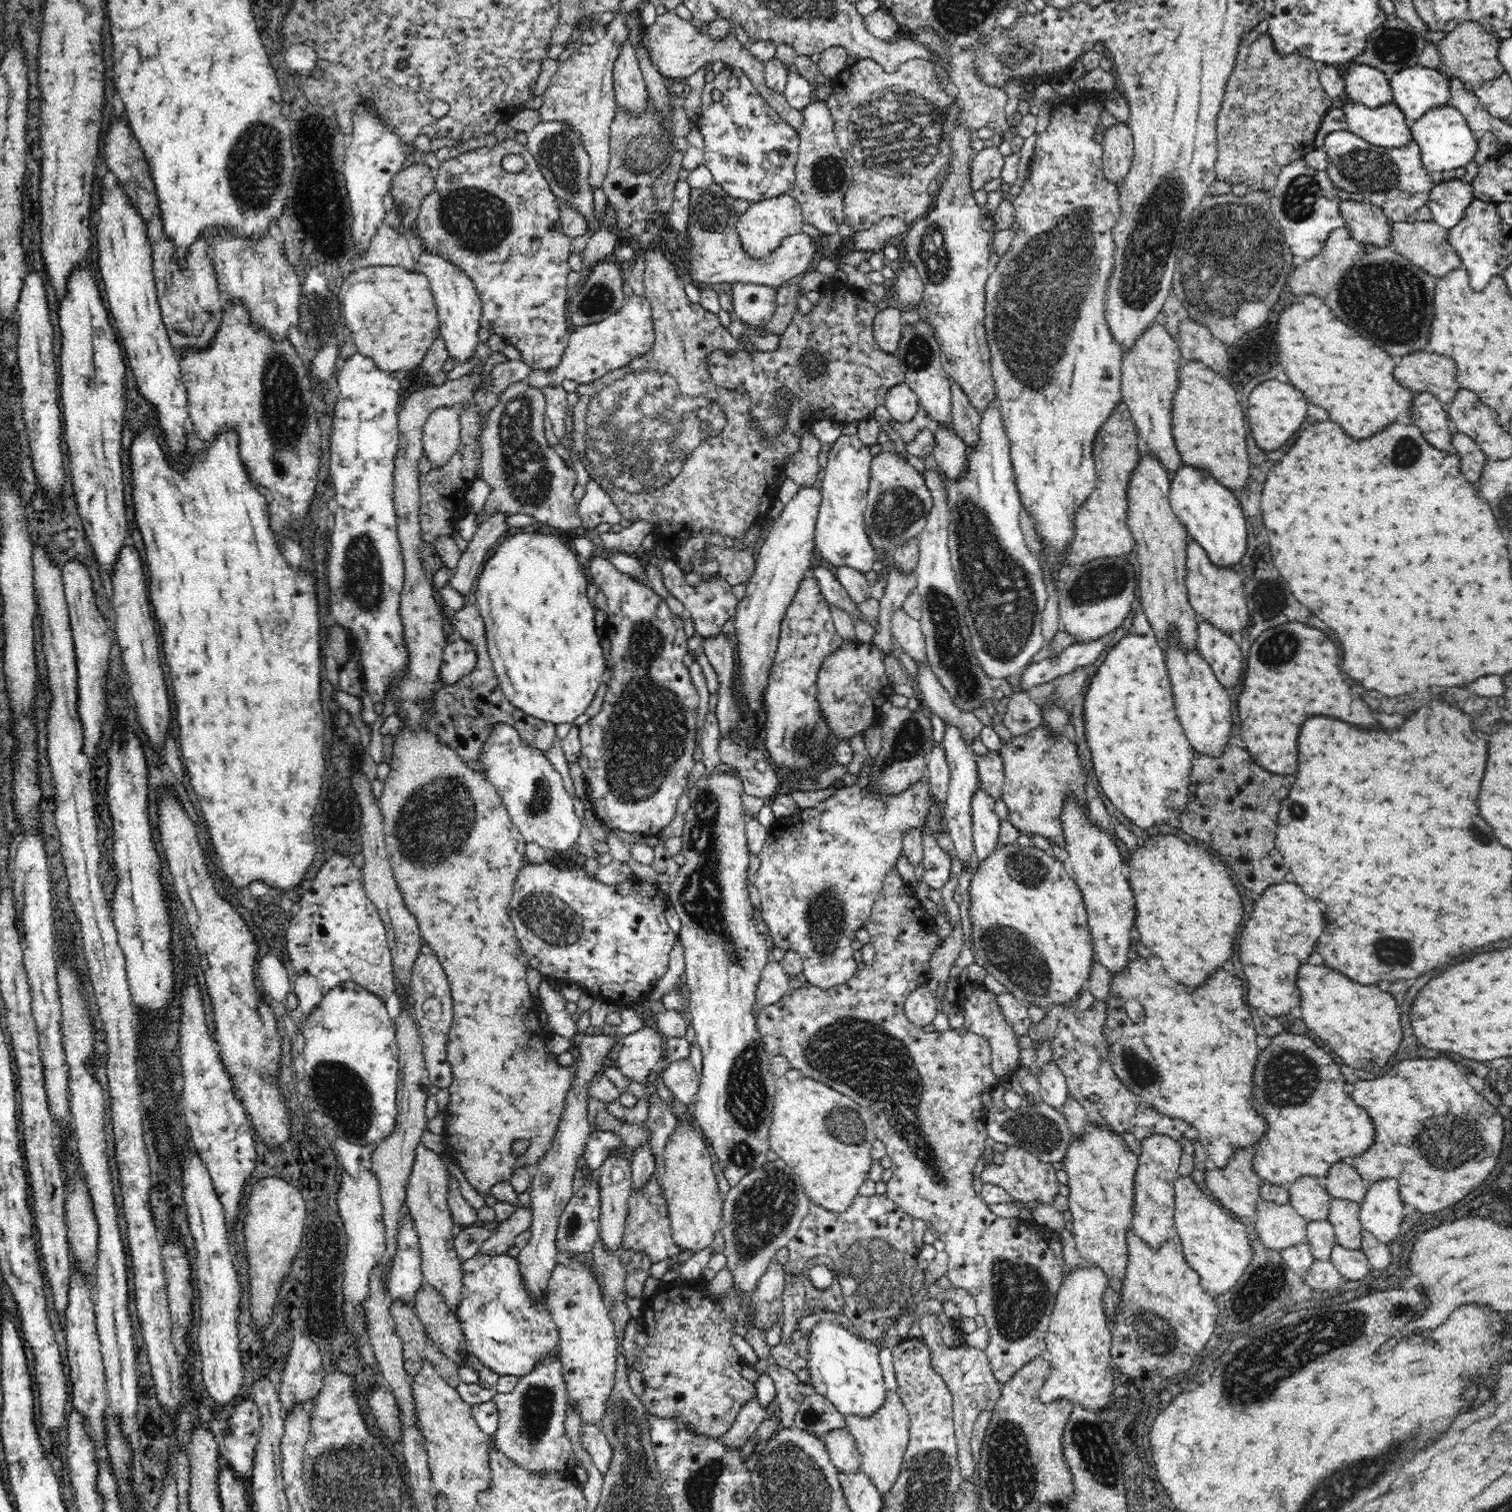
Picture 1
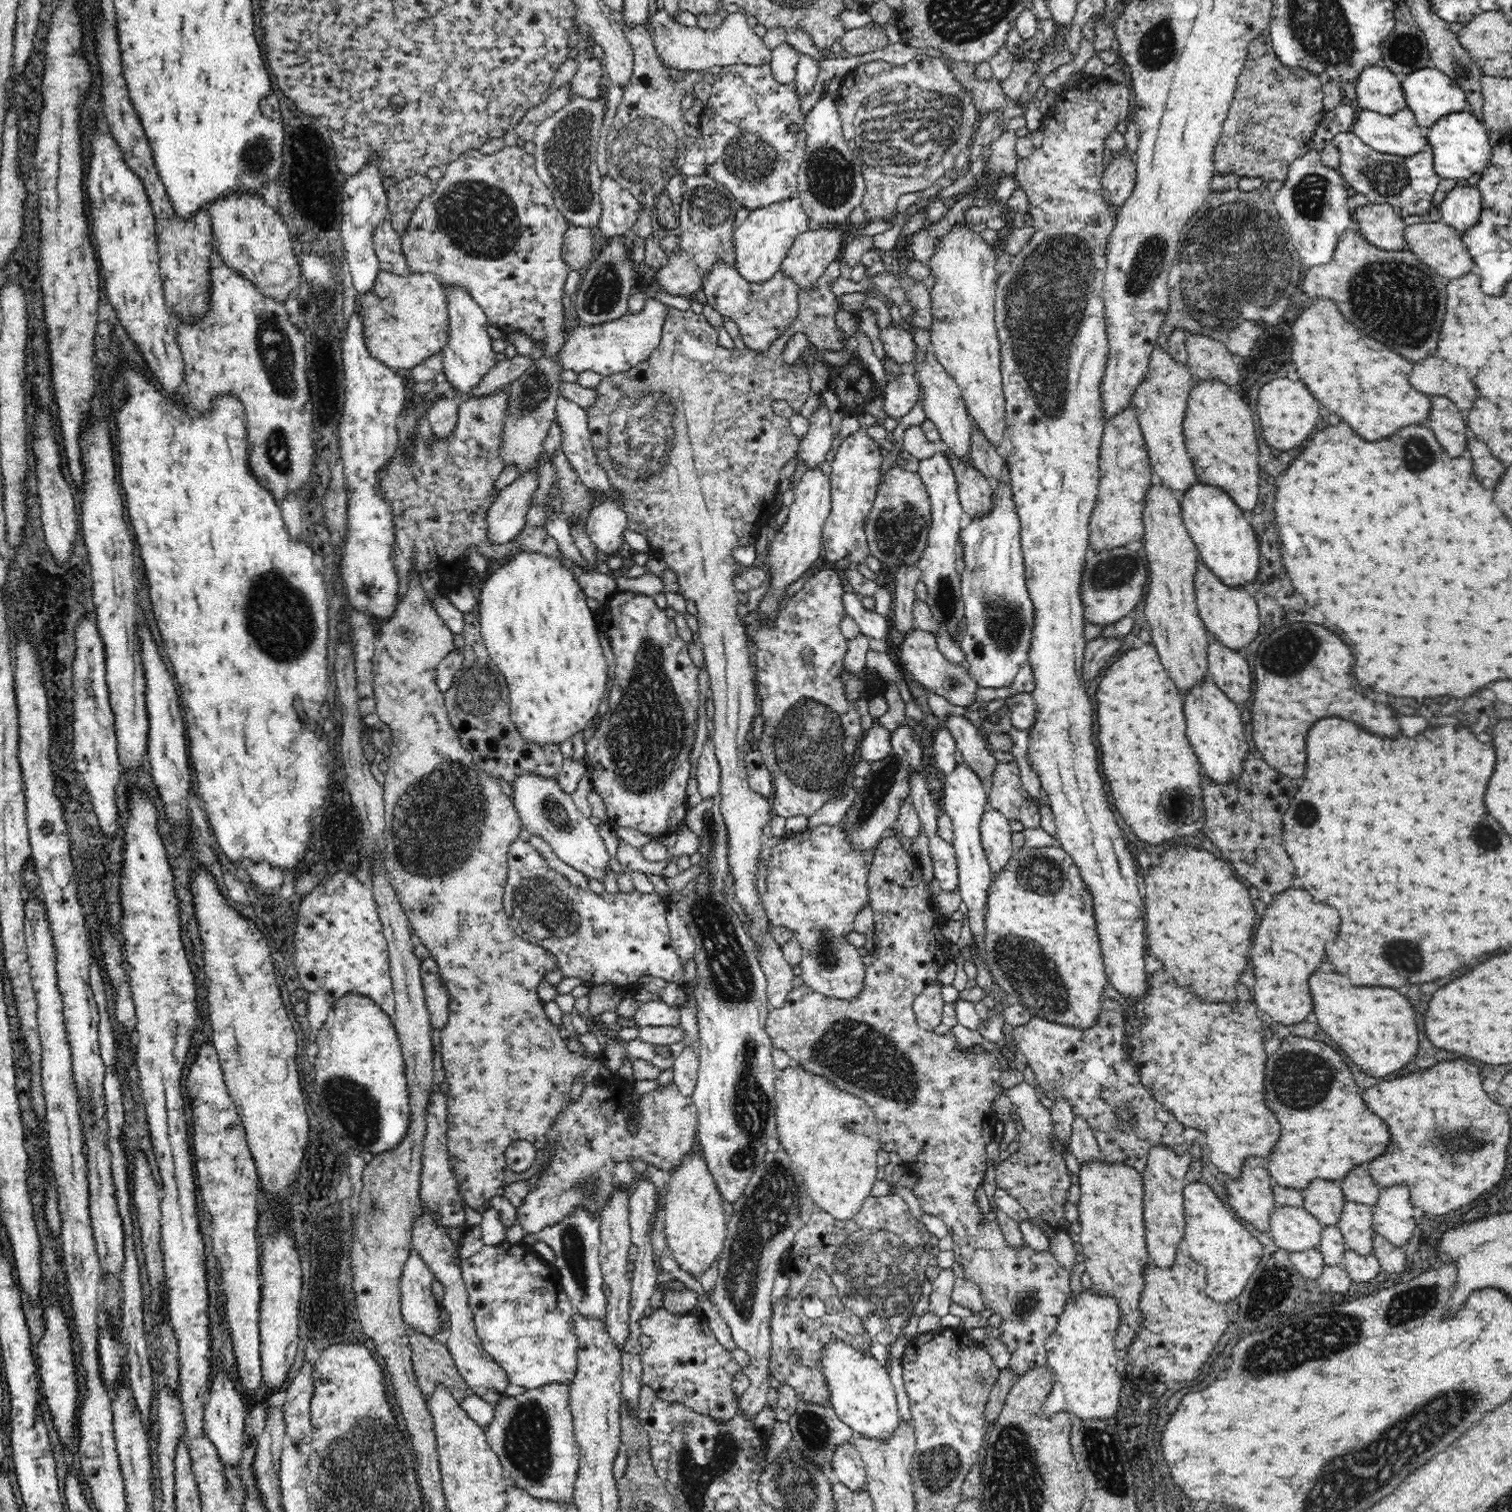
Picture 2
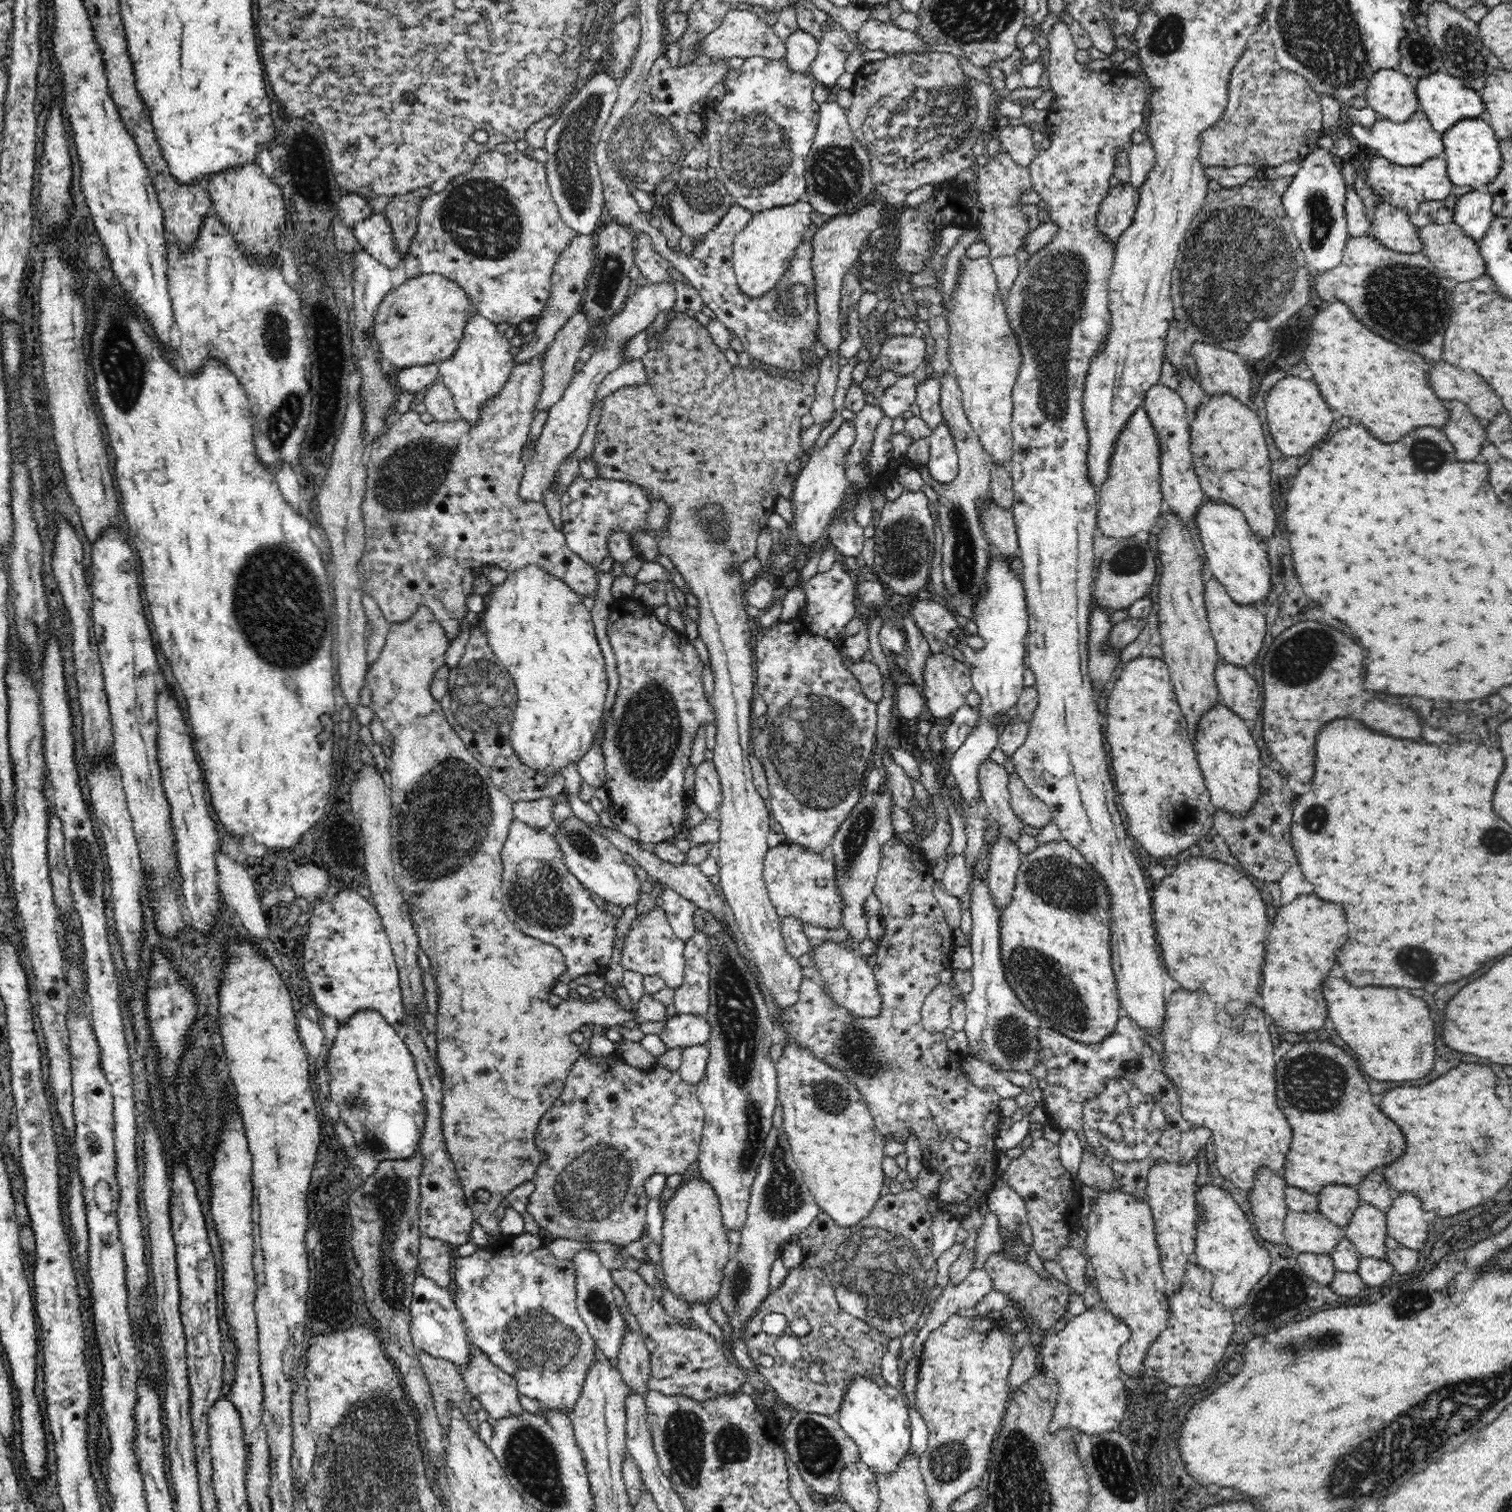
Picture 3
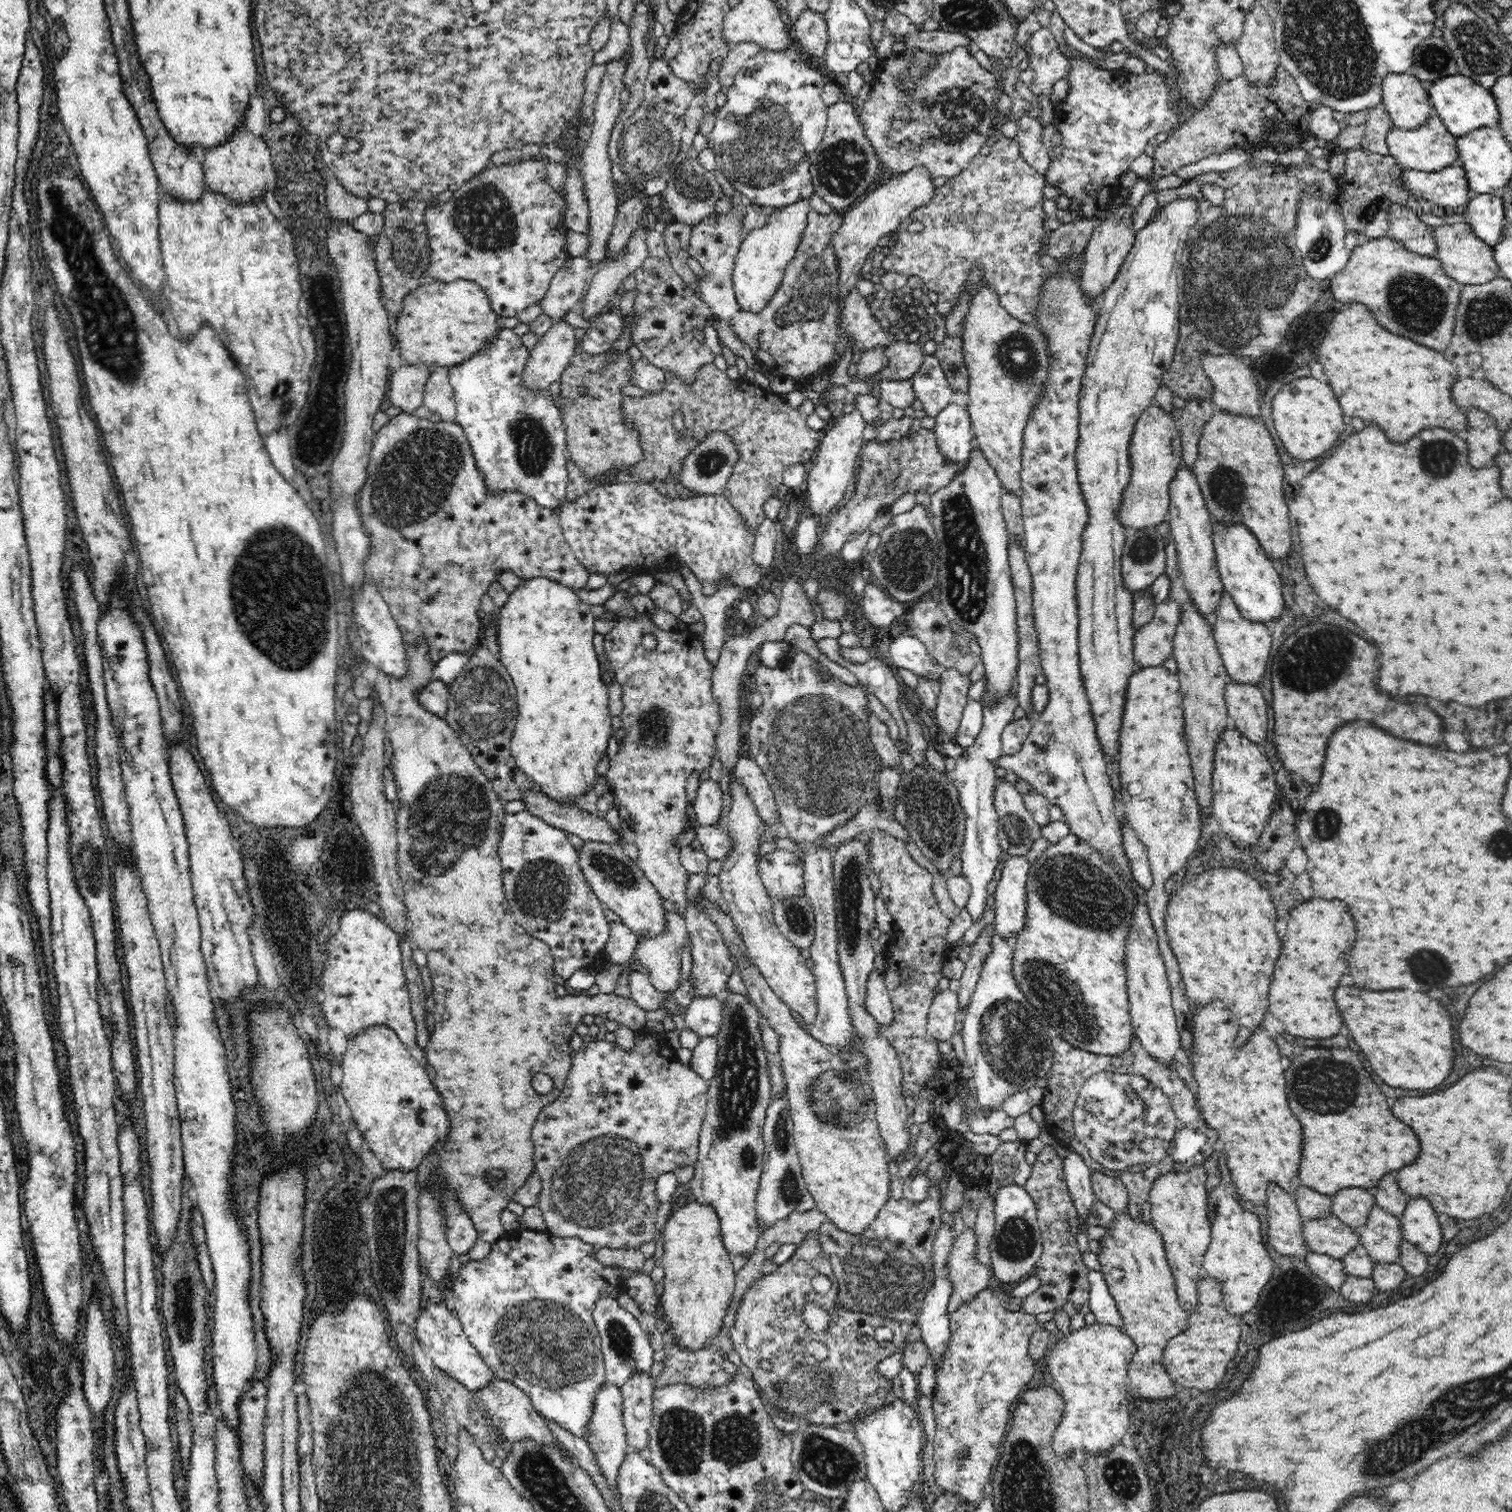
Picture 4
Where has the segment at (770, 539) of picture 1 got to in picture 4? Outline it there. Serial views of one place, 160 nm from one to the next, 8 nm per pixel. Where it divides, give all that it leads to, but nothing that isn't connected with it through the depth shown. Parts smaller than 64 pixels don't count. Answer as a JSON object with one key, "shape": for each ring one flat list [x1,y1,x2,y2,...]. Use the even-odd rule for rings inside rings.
{"shape":[[858,409,829,424,823,431,823,438,818,445,815,455,808,464,808,480,806,480,806,504,812,508,814,514,826,516,829,510,834,508,846,492,850,480,856,472,856,460,864,444,864,428,866,421]]}

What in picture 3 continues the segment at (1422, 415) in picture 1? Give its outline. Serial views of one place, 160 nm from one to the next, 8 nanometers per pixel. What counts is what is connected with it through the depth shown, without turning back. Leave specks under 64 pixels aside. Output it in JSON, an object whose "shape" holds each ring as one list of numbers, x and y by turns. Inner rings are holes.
{"shape":[[1459,400,1446,402,1448,424,1441,430,1446,433,1450,443,1456,448,1456,458,1464,462,1479,459,1480,450,1488,444,1486,425,1470,408]]}

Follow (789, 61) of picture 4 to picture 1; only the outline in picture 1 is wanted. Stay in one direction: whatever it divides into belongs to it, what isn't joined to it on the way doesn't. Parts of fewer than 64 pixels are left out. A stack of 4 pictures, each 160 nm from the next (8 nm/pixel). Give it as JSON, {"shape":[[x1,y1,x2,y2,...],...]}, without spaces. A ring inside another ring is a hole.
{"shape":[[726,67,715,76,712,82,705,83,701,96,701,110,696,121,702,138,704,138,703,163,713,174,714,184,724,189,731,197,742,198,749,205,762,199,774,198,791,189,795,180,794,168,798,160,798,130,784,122,774,107,754,88,750,79,740,71,736,74,734,67],[712,91,722,92,721,100,712,99]]}

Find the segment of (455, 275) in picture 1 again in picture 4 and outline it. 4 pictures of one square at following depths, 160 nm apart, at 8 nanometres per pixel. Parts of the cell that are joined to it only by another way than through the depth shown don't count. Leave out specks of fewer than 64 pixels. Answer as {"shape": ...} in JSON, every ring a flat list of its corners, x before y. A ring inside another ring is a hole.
{"shape":[[510,328,496,330,493,336,494,338,484,342,484,346,476,354,457,365,447,367,447,380,451,384,456,401,455,421,466,431,473,457,480,465,491,492,522,490,540,506,558,510,569,484,566,469,567,434,560,409,554,405,549,389,541,390,538,394,532,391,529,394,523,392,522,376,531,351,524,346,520,336]]}

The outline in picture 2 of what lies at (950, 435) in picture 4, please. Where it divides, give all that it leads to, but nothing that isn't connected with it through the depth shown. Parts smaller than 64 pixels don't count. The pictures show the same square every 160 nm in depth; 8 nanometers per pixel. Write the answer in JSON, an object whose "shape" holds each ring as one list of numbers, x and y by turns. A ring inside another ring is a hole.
{"shape":[[939,445,934,456,919,462,917,473,926,485,927,494,931,506,931,522,926,538,926,548,922,550,916,566,921,570,920,580,927,588,925,603,930,607,931,620,937,624,933,632,935,644,942,656,951,664,966,666,965,653,961,645,952,636,962,633,965,618,965,606,961,595,961,582,958,571,958,532,960,530,960,518,964,509,961,507,957,494,957,482,954,469,946,459,945,448]]}

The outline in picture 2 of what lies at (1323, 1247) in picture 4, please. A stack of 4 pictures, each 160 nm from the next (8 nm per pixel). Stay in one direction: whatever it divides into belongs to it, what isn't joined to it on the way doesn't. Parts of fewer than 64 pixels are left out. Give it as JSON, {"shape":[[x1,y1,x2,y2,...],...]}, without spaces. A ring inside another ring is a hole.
{"shape":[[1278,1206,1270,1212,1269,1220,1269,1236,1274,1241,1274,1248,1283,1249,1288,1254,1308,1250,1312,1248,1318,1249,1322,1237,1324,1226,1321,1222,1312,1217,1304,1208,1296,1208,1292,1206]]}

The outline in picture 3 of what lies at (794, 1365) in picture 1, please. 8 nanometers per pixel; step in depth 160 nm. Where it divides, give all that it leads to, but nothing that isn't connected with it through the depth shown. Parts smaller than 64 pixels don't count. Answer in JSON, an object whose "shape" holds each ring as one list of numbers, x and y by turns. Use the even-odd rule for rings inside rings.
{"shape":[[798,1265,787,1270,787,1276,783,1282,769,1294,769,1297,762,1302,756,1316,750,1318,750,1322,746,1324,744,1339,747,1353,765,1382,774,1388,779,1403,789,1404,796,1411,836,1417,843,1392,856,1373,872,1379,880,1376,880,1362,888,1350,888,1341,892,1338,887,1338,885,1334,878,1332,878,1329,870,1328,870,1325,862,1319,844,1313,836,1301,833,1283,821,1268],[772,1313,786,1316,787,1325,782,1334,794,1336,798,1340,801,1350,798,1358,806,1364,804,1368,796,1366,796,1358,794,1362,790,1362,778,1352,776,1340,780,1335,775,1336,762,1330,762,1318],[796,1318,808,1320,811,1326,808,1334,798,1336,792,1333,790,1325],[761,1354,772,1356,774,1364,771,1367,760,1365,758,1357]]}

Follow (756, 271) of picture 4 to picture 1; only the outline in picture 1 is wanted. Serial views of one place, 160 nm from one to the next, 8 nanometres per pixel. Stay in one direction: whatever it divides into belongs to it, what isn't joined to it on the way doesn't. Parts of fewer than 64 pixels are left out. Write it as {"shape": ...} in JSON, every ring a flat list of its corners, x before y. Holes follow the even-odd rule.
{"shape":[[784,193,750,205,745,214,738,216,736,228,744,251,754,258,766,258,780,247,784,238,802,233,803,224,798,202,793,196]]}

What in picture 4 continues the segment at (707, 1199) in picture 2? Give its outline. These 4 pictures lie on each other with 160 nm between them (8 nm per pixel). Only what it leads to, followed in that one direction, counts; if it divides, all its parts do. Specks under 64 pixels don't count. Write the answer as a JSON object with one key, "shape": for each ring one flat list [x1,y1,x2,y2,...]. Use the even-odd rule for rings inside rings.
{"shape":[[690,1202,684,1208,669,1216,664,1228,664,1244,661,1266,664,1269,663,1293,660,1296,662,1313,673,1325,673,1334,680,1338,680,1345,688,1349,703,1347,706,1343,715,1344,717,1336,724,1329,724,1318,728,1314,734,1292,735,1272,732,1268,733,1256,722,1241,720,1222,717,1212,710,1204]]}

